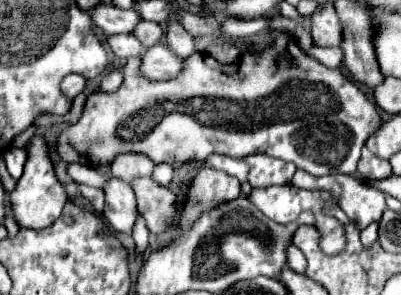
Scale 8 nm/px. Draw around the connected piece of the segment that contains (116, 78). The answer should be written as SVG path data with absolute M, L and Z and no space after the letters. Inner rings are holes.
M114 69L112 73L108 73L108 75L104 75L104 79L102 79L102 83L98 85L98 93L112 93L112 91L116 91L118 87L120 87L120 83L122 83L122 73L118 71L118 69Z

